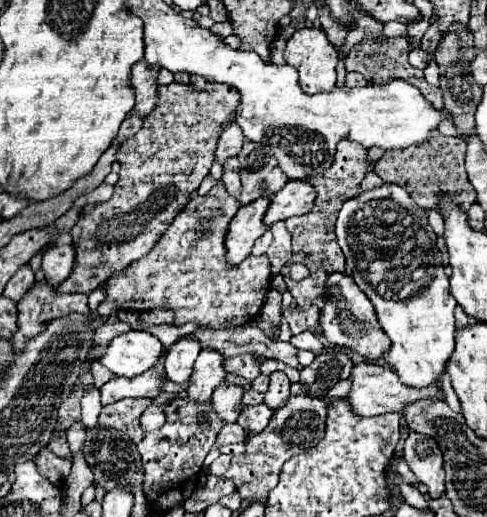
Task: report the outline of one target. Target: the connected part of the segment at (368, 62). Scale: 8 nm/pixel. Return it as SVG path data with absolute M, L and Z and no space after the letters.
M396 37L396 39L380 39L380 41L360 41L346 57L346 71L358 71L362 73L370 83L384 83L384 79L406 79L408 83L416 85L422 95L434 105L434 107L442 107L442 91L440 87L428 85L424 79L424 71L416 69L408 63L408 53L410 53L410 45L404 37Z

